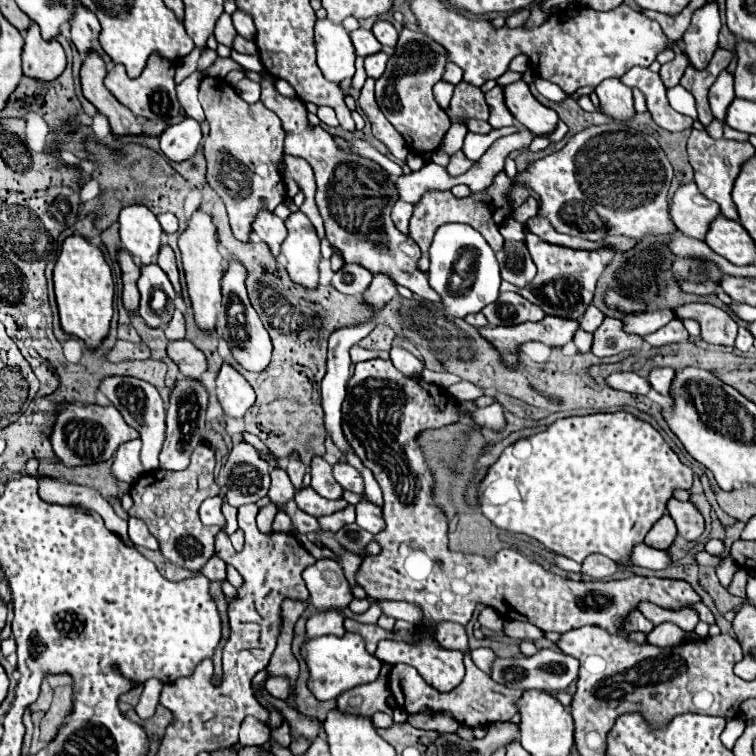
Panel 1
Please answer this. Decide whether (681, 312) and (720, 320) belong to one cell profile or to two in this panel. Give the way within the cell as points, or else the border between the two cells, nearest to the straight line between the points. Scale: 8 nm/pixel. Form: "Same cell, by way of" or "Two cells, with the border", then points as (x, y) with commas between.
Same cell, by way of (702, 316)

